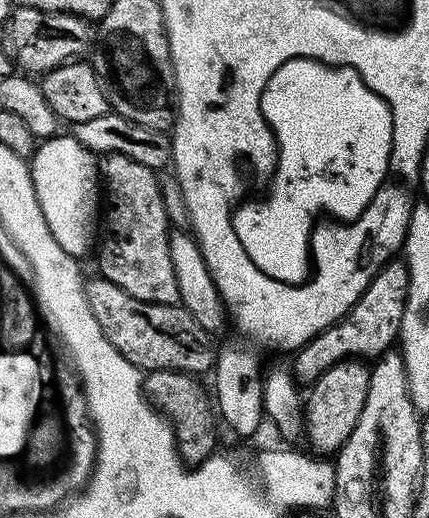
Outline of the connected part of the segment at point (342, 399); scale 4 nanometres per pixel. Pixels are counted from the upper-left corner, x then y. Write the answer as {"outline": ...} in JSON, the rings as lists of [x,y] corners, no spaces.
{"outline":[[[351,359],[328,367],[328,371],[324,371],[324,375],[309,386],[304,397],[304,441],[315,449],[315,454],[337,454],[348,435],[352,435],[360,420],[360,411],[364,411],[364,403],[368,399],[369,382],[370,365],[362,359]]]}

